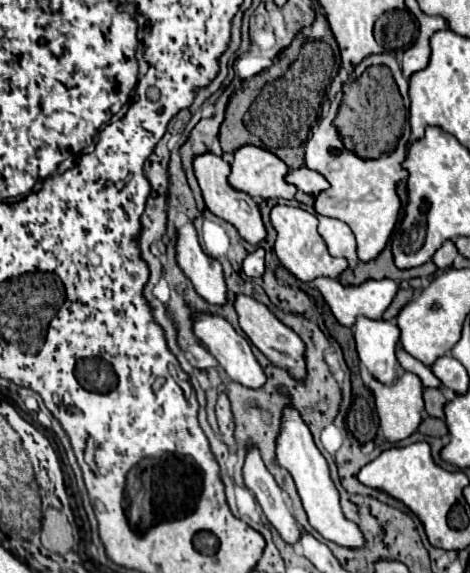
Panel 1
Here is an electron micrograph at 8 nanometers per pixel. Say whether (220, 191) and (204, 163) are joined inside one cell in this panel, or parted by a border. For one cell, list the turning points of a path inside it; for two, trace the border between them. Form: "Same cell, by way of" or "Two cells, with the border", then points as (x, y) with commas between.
Same cell, by way of (212, 178)

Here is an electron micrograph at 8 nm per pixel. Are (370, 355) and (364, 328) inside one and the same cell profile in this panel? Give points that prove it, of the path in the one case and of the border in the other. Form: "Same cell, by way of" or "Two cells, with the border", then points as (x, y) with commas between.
Same cell, by way of (371, 342)

